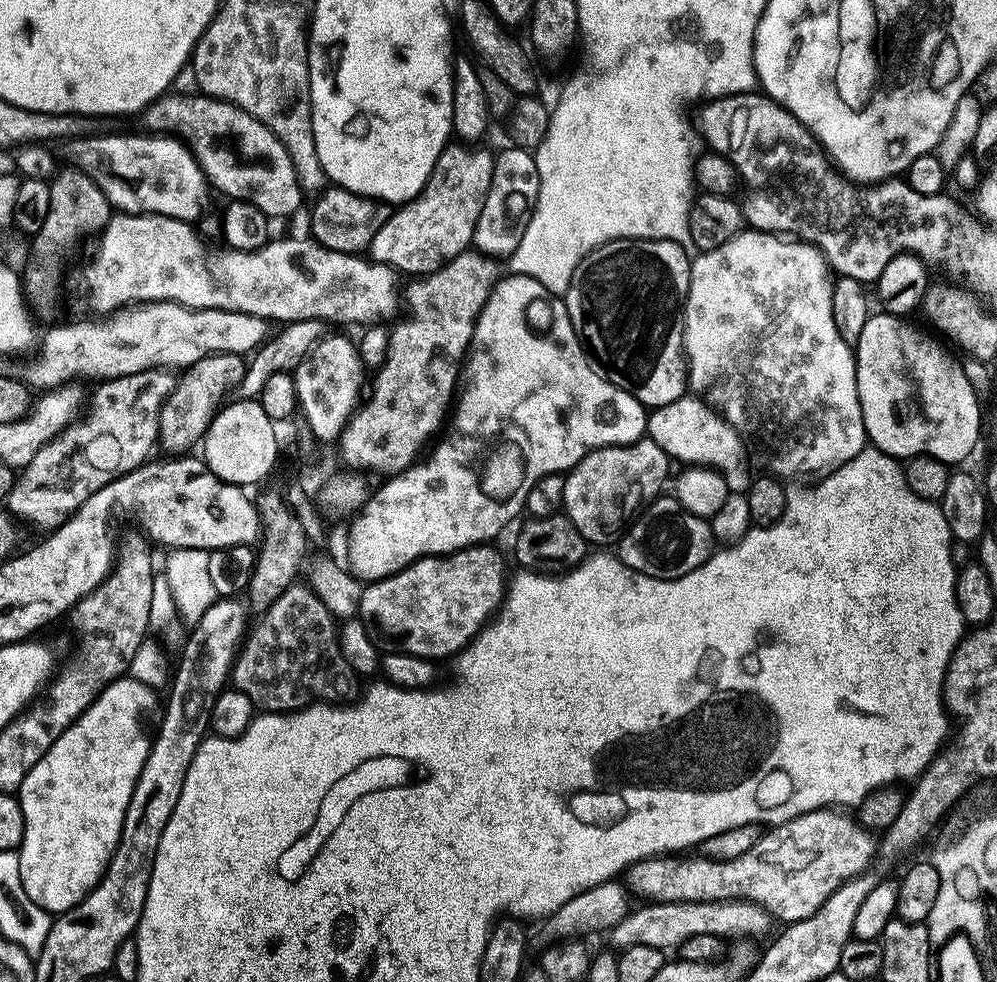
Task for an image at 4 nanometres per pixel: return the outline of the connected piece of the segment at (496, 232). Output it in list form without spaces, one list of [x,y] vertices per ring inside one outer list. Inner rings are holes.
[[[507,147],[500,153],[495,153],[490,190],[486,194],[482,214],[472,235],[475,251],[482,252],[489,258],[507,258],[514,250],[518,250],[518,242],[522,242],[526,226],[530,226],[532,211],[538,202],[540,179],[535,155],[526,148]]]

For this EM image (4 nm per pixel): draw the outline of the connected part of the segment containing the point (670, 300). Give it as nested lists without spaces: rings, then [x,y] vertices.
[[[611,240],[595,248],[586,258],[582,258],[582,262],[574,270],[567,292],[562,297],[570,314],[570,322],[578,334],[581,344],[590,353],[591,359],[599,365],[608,380],[614,382],[614,386],[618,386],[622,390],[626,390],[634,398],[638,398],[638,402],[648,410],[661,408],[670,402],[679,400],[690,388],[688,382],[688,357],[684,352],[683,310],[684,301],[688,299],[688,291],[690,290],[692,260],[684,252],[687,252],[685,245],[675,244],[673,240]]]

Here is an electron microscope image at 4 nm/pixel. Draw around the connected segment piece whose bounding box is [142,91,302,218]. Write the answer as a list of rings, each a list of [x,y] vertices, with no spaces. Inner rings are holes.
[[[173,91],[160,96],[148,105],[142,113],[142,119],[149,133],[171,134],[184,141],[192,156],[204,172],[204,178],[213,189],[225,192],[228,200],[245,200],[258,210],[262,210],[269,218],[276,216],[292,216],[300,208],[302,189],[294,174],[294,162],[290,162],[290,154],[286,154],[286,146],[278,142],[278,138],[258,118],[251,116],[236,104],[228,100],[218,100],[215,96],[203,94],[184,95]]]

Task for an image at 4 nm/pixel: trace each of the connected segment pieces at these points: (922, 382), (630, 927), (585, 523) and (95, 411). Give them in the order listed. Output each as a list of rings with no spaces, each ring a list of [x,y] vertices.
[[[880,310],[869,315],[866,326],[859,340],[854,344],[854,355],[856,357],[856,385],[858,386],[858,402],[862,406],[862,418],[864,419],[864,434],[867,443],[873,448],[877,448],[880,452],[884,452],[887,456],[895,456],[897,458],[907,458],[909,456],[933,456],[949,466],[956,466],[959,460],[964,460],[976,448],[976,443],[980,440],[980,404],[981,397],[977,396],[974,386],[970,382],[970,378],[966,378],[964,373],[964,365],[958,359],[955,360],[937,339],[931,331],[923,332],[920,328],[915,328],[911,324],[911,319],[903,316],[889,316],[887,312]]]
[[[711,900],[710,902],[674,902],[673,904],[645,903],[644,908],[629,911],[628,915],[610,930],[611,947],[623,950],[632,946],[654,946],[661,950],[679,949],[686,938],[694,934],[714,934],[721,938],[758,936],[768,928],[770,917],[758,904],[746,900]]]
[[[641,438],[632,444],[615,444],[609,448],[599,448],[582,458],[572,467],[572,471],[564,476],[564,503],[563,515],[582,534],[582,538],[592,546],[608,546],[611,542],[619,541],[620,537],[628,531],[634,514],[652,503],[661,495],[664,480],[669,479],[668,462],[670,457],[665,454],[652,440]]]
[[[163,368],[126,374],[95,385],[92,401],[82,415],[63,428],[30,462],[19,469],[6,508],[17,521],[37,524],[43,530],[61,528],[102,486],[133,472],[149,459],[160,435],[160,407],[171,394],[177,377]]]

